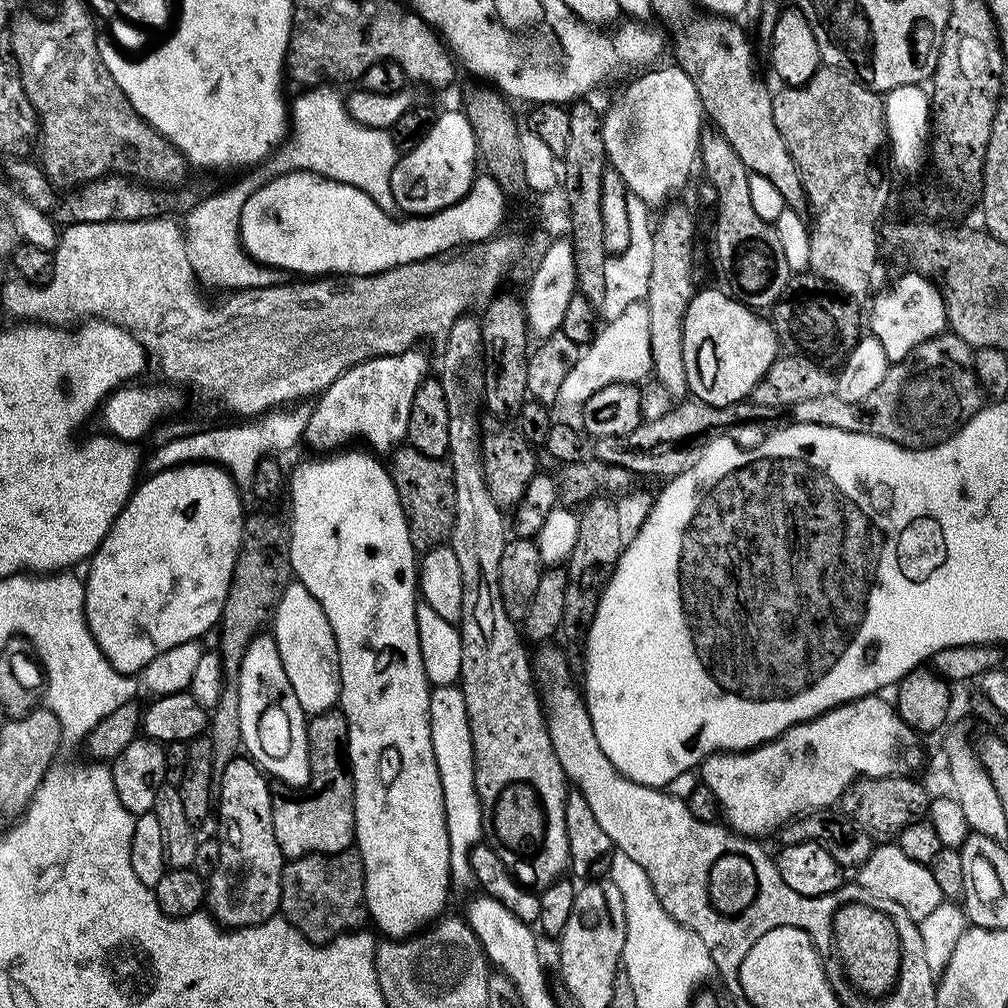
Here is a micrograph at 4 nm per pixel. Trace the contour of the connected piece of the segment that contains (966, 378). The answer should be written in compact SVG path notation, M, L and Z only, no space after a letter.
M941 334L930 338L926 342L922 342L917 346L911 354L904 360L895 361L889 367L886 378L882 378L882 383L875 388L870 394L870 398L862 398L862 402L855 404L854 402L842 402L842 398L837 396L827 396L826 398L809 398L806 402L798 402L791 405L790 412L792 412L791 419L798 424L821 424L822 426L830 426L838 430L846 430L847 432L861 432L862 434L870 434L878 438L886 438L890 442L899 444L902 448L928 448L932 444L941 444L943 440L949 440L955 432L960 429L963 424L970 422L970 418L974 418L974 414L978 414L981 408L985 407L986 393L981 387L980 379L976 373L976 358L974 349L961 338L961 336L953 336L951 334Z

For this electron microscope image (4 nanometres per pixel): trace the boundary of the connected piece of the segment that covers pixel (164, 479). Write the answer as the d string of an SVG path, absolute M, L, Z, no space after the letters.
M183 464L170 470L151 473L144 479L137 483L132 495L125 502L124 509L116 516L110 530L104 535L104 540L92 553L90 563L87 565L87 567L89 566L88 576L86 575L84 580L84 617L88 623L90 634L94 638L94 642L98 642L98 650L102 650L102 654L108 659L110 666L114 666L114 670L129 674L139 674L146 665L154 662L154 658L158 658L158 654L162 654L162 650L170 650L170 646L178 646L182 642L200 640L212 627L213 631L220 624L226 594L230 590L234 566L242 546L246 519L244 504L240 501L241 489L230 473L225 468L219 468L217 464Z

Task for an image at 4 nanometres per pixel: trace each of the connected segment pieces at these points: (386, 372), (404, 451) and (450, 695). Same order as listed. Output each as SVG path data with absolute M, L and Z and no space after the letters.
M420 350L399 352L397 356L374 356L354 365L319 393L303 443L317 448L317 453L328 454L343 449L347 440L360 439L369 444L365 445L373 453L391 453L405 443L414 394L428 375L428 360Z
M400 446L391 453L390 471L392 481L398 490L398 498L402 502L402 510L406 514L406 522L410 530L410 542L416 547L417 553L429 552L431 548L437 548L445 543L452 535L452 523L454 522L454 474L452 465L447 459L435 460L418 449L411 446Z
M447 684L430 691L430 738L434 758L442 782L442 798L446 814L446 830L450 838L450 870L458 885L473 883L470 854L485 839L484 815L480 809L480 795L474 786L474 746L470 722L466 718L466 698L459 687Z

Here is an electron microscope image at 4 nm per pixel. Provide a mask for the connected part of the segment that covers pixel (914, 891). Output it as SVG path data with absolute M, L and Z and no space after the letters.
M886 842L877 845L866 862L857 869L858 882L865 893L873 897L884 899L884 902L902 906L910 918L916 923L927 921L934 910L936 910L944 900L938 882L934 881L931 869L912 859L907 858L906 854L899 845Z

